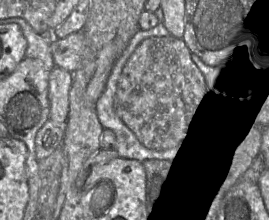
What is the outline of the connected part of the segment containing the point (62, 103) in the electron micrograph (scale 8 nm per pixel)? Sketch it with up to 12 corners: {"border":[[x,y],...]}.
{"border":[[73,74],[49,75],[49,119],[64,126]]}

